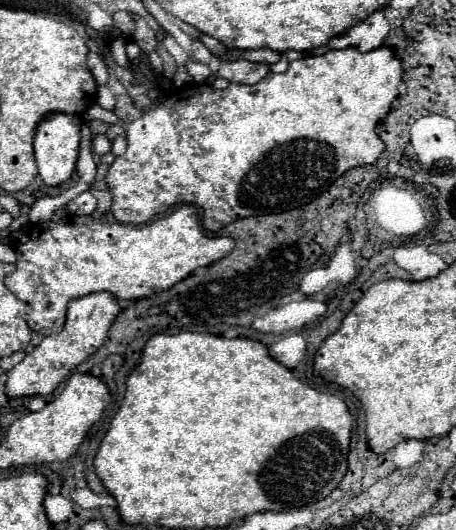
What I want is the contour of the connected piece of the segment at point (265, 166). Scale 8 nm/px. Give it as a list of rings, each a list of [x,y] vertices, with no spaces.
[[[382,46],[382,48],[370,50],[370,52],[360,52],[358,48],[346,48],[346,50],[328,50],[326,54],[320,54],[320,56],[306,56],[302,60],[290,62],[290,68],[284,74],[268,74],[268,78],[260,80],[254,86],[230,84],[226,90],[216,90],[206,84],[200,88],[190,88],[188,94],[182,94],[178,98],[176,96],[166,98],[158,106],[146,110],[140,118],[124,124],[128,148],[122,156],[118,156],[114,160],[114,164],[110,166],[108,174],[106,174],[106,184],[112,192],[112,214],[122,224],[146,224],[148,220],[164,214],[178,204],[196,204],[204,210],[204,218],[202,218],[204,228],[208,232],[218,232],[226,224],[240,220],[240,218],[258,216],[258,214],[280,214],[280,212],[300,208],[300,206],[316,200],[346,170],[362,166],[362,164],[374,164],[378,160],[380,152],[384,150],[384,142],[374,132],[374,128],[392,108],[392,102],[398,96],[400,82],[402,82],[402,64],[396,58],[392,48]]]

